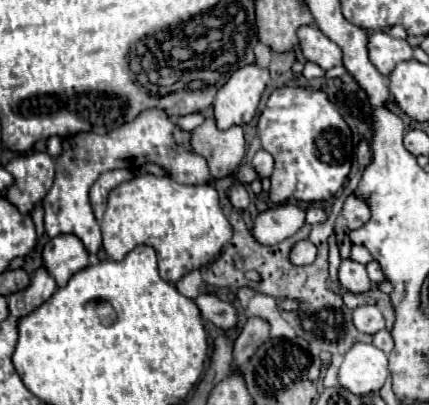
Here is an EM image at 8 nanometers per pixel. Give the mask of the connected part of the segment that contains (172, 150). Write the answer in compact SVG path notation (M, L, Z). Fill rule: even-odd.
M149 109L141 113L137 121L121 125L121 129L113 129L113 133L105 135L79 133L77 137L63 139L63 155L55 159L57 167L55 183L43 201L47 235L57 237L61 233L71 233L83 241L89 253L97 253L101 249L101 231L89 203L89 189L97 181L97 177L105 171L113 169L137 171L145 163L157 163L175 181L187 185L201 185L205 181L211 181L207 161L195 153L189 153L189 137L191 135L181 133L165 113L161 113L159 109Z

